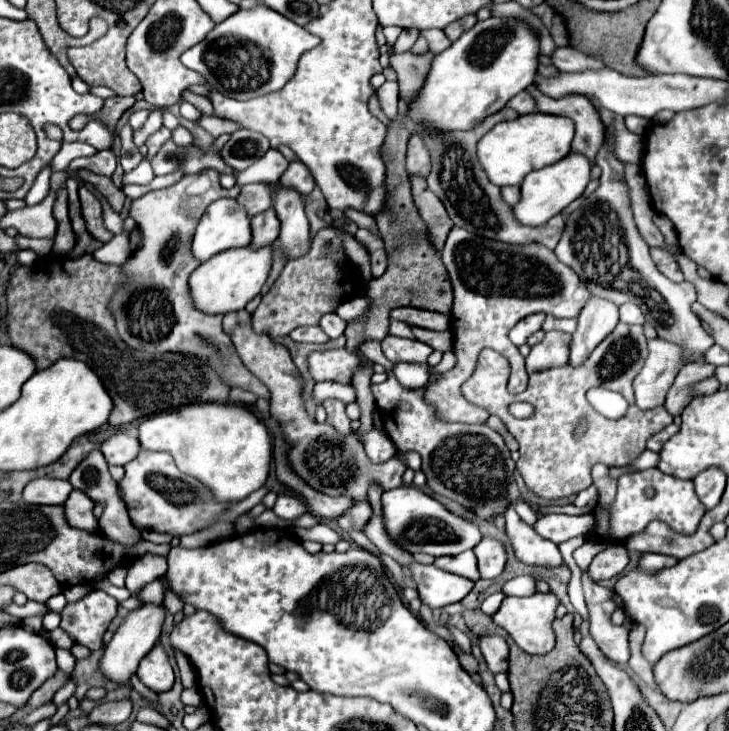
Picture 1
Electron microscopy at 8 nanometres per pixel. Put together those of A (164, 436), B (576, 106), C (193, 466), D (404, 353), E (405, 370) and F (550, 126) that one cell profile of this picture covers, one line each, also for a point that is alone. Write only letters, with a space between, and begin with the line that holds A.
A C
B
D
E
F

